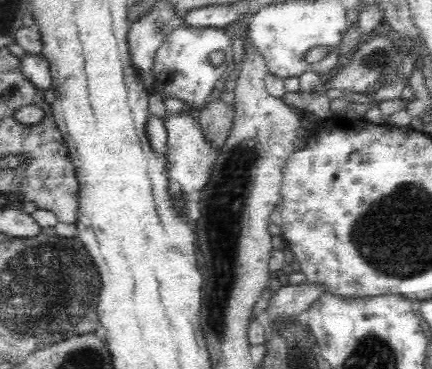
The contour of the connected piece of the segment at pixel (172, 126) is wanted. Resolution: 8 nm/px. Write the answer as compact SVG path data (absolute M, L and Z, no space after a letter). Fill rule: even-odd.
M187 109L181 110L176 114L166 113L166 118L163 120L164 129L166 129L166 155L164 158L167 160L167 175L172 178L174 182L180 185L180 191L183 194L190 194L194 191L202 191L202 188L208 184L209 170L216 160L216 152L212 151L206 141L204 141L204 134L196 120L196 113Z

